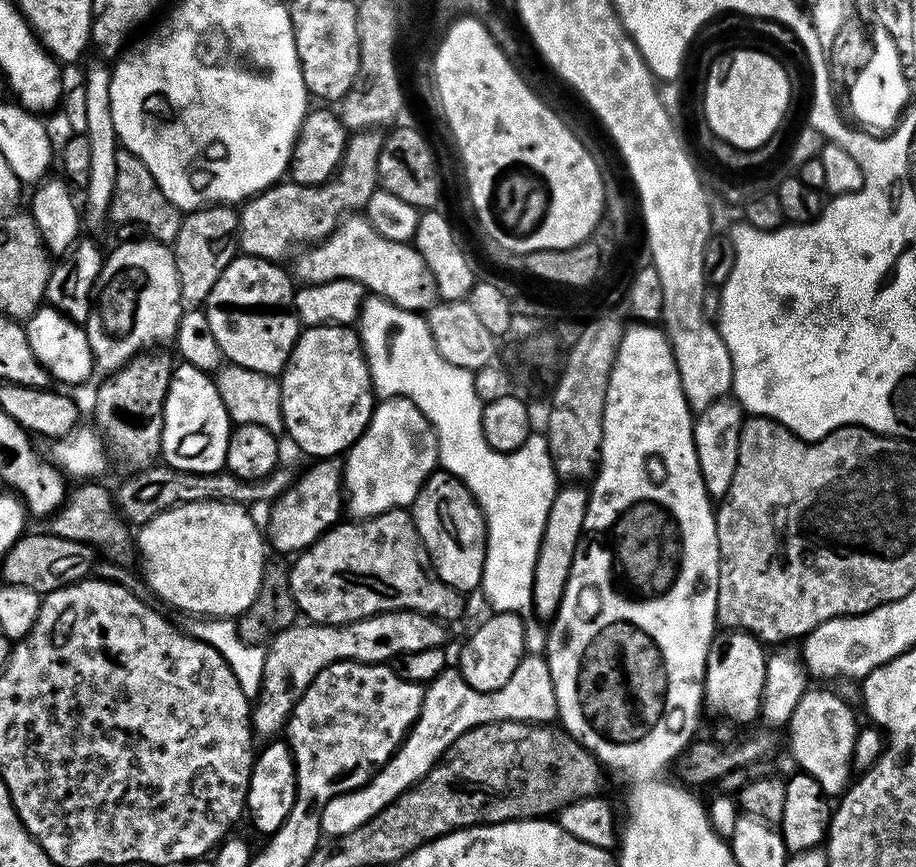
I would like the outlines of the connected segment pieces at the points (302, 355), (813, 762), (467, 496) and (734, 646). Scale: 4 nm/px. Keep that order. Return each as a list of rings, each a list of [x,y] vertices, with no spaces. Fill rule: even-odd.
[[[347,324],[305,327],[278,379],[282,390],[284,432],[308,458],[347,453],[372,421],[372,375],[355,327]]]
[[[824,686],[820,692],[820,700],[805,698],[801,700],[798,714],[791,716],[786,725],[788,744],[792,747],[792,756],[796,759],[796,768],[810,774],[818,786],[829,798],[836,795],[854,776],[852,755],[854,754],[854,738],[858,731],[856,716],[852,713],[853,705],[840,696],[839,691]]]
[[[452,470],[432,472],[426,478],[422,490],[418,490],[410,511],[438,578],[442,578],[442,582],[446,582],[446,586],[454,591],[469,594],[475,588],[477,591],[484,579],[488,531],[480,504],[467,483],[461,477],[459,480],[456,474]]]
[[[720,630],[716,635],[712,637],[710,642],[710,650],[706,654],[706,674],[704,675],[704,706],[710,713],[713,712],[713,717],[723,718],[725,720],[731,720],[733,724],[737,726],[743,726],[743,724],[752,724],[755,720],[761,719],[760,707],[762,706],[762,690],[764,689],[764,683],[766,682],[766,666],[768,665],[768,652],[765,645],[761,641],[757,640],[755,636],[751,636],[748,632],[741,632],[739,630]]]

